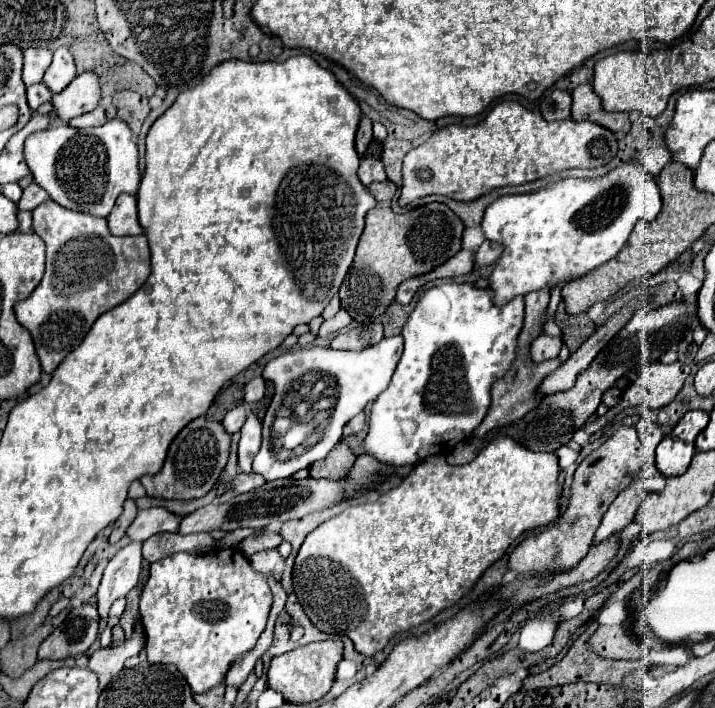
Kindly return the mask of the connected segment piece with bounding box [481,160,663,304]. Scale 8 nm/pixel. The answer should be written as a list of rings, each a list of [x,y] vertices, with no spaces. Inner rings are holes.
[[[639,160],[625,162],[599,178],[565,178],[535,192],[497,198],[493,204],[487,206],[483,216],[485,222],[481,224],[485,238],[503,246],[503,252],[489,276],[493,304],[507,304],[515,296],[525,296],[543,288],[553,290],[563,280],[573,280],[589,274],[591,270],[615,258],[627,242],[633,226],[639,220],[655,220],[661,206],[663,202],[657,178],[649,174]]]

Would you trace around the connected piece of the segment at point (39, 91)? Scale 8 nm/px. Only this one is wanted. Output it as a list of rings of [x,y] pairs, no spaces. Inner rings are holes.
[[[43,82],[33,84],[33,86],[27,88],[27,102],[29,102],[29,108],[31,108],[31,110],[35,110],[37,106],[41,106],[41,104],[47,102],[49,98],[51,98],[51,92],[49,92],[49,88],[47,88]]]

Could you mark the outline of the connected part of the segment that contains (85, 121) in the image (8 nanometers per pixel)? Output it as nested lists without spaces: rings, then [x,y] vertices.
[[[97,106],[95,110],[91,110],[91,112],[83,114],[83,116],[77,116],[77,118],[73,118],[73,120],[75,120],[75,126],[79,126],[79,128],[101,126],[101,124],[107,122],[107,112],[105,112],[103,106]]]

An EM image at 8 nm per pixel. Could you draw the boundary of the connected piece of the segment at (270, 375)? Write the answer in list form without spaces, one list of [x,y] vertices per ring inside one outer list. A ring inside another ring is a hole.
[[[393,336],[393,338],[383,338],[379,344],[367,346],[363,350],[333,350],[333,348],[313,346],[313,348],[301,348],[301,350],[287,352],[287,354],[281,354],[277,358],[271,358],[267,362],[265,370],[263,370],[263,378],[273,382],[275,394],[273,394],[273,402],[269,404],[269,410],[263,418],[263,444],[261,444],[261,450],[255,454],[253,472],[261,474],[265,480],[291,478],[297,470],[309,468],[311,464],[323,460],[333,450],[333,446],[339,444],[341,434],[343,434],[343,426],[389,386],[389,380],[395,372],[399,358],[401,358],[401,352],[403,352],[403,340],[401,340],[401,336]],[[313,372],[321,372],[323,376],[327,376],[327,398],[333,398],[333,390],[337,392],[335,394],[335,410],[329,418],[327,428],[323,430],[323,438],[317,444],[305,448],[297,456],[293,454],[287,460],[277,460],[277,454],[273,452],[273,446],[271,446],[271,426],[273,426],[275,414],[281,406],[283,396],[289,392],[291,384],[295,380],[299,380],[303,374],[313,374]]]

